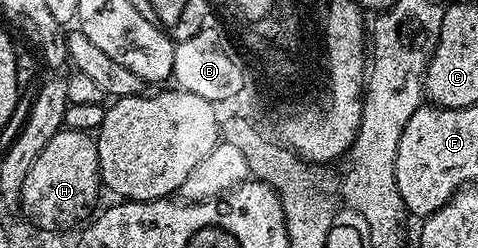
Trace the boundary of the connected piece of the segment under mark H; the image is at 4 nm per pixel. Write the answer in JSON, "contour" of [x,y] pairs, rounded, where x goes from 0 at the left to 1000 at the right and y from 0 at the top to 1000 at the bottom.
{"contour":[[[132,520],[84,601],[75,649],[67,649],[67,681],[59,681],[59,714],[50,714],[42,851],[96,931],[130,931],[153,899],[169,903],[190,863],[188,831],[203,810],[205,770],[209,710],[199,548]]]}

